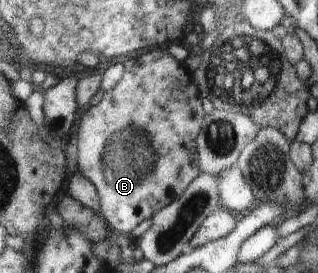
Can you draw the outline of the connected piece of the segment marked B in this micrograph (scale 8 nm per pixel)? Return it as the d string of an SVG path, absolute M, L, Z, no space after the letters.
M167 50L143 54L111 90L104 92L100 104L91 106L81 116L78 172L99 188L99 215L107 222L111 232L131 236L141 222L149 222L157 211L171 205L200 176L197 134L203 128L206 115L205 98L201 96L193 73L185 61L173 57Z

